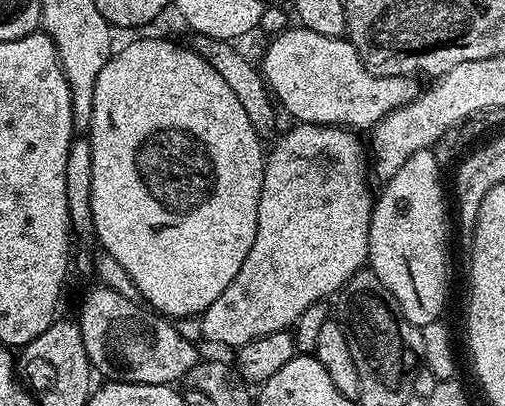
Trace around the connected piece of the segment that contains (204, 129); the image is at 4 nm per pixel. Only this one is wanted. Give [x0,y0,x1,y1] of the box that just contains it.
[88,38,267,320]

